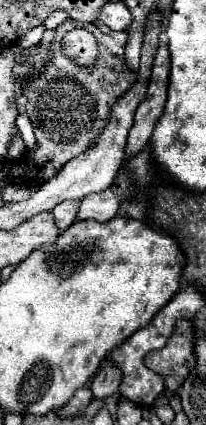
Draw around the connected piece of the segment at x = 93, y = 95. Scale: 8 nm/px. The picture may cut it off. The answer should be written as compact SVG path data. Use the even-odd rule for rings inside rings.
M68 18L56 28L56 35L50 46L49 64L45 66L43 72L31 76L31 82L27 80L21 86L23 96L27 98L25 114L35 124L35 134L37 134L37 144L29 154L33 154L39 148L41 140L51 138L47 140L49 152L45 152L45 158L49 158L47 164L53 168L63 168L65 162L79 156L81 152L85 152L97 142L99 134L103 132L103 126L109 120L111 106L119 100L119 96L125 94L125 90L131 88L131 84L135 84L135 74L127 72L123 66L125 40L127 40L127 32L111 30L105 34L103 30L99 30L95 22L84 24ZM72 28L87 28L97 38L100 53L93 72L75 66L67 56L63 56L62 38Z

